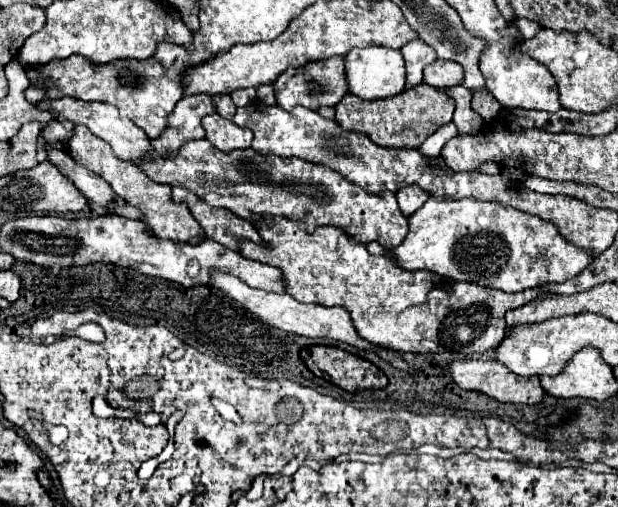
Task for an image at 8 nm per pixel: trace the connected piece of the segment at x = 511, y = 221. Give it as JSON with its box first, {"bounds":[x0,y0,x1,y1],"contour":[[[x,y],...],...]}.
{"bounds":[392,199,594,293],"contour":[[[428,199],[408,217],[406,239],[392,249],[408,271],[428,269],[454,281],[470,281],[508,293],[540,283],[564,283],[594,261],[594,251],[562,239],[558,227],[498,201]]]}

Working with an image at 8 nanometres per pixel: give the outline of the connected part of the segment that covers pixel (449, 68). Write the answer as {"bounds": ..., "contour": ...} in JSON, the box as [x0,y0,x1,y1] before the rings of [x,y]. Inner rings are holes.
{"bounds":[424,59,464,87],"contour":[[[436,59],[434,63],[430,63],[424,69],[424,83],[432,85],[432,87],[450,87],[450,85],[458,85],[462,83],[464,71],[460,63],[454,61],[444,61],[444,59]]]}

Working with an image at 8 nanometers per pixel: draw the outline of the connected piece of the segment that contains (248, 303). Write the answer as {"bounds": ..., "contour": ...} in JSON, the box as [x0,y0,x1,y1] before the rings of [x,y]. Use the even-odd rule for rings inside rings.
{"bounds":[210,271,382,351],"contour":[[[212,271],[210,273],[210,285],[216,291],[226,293],[228,297],[232,297],[234,301],[242,303],[250,313],[254,313],[256,317],[262,319],[262,323],[278,327],[280,331],[288,331],[288,333],[296,333],[296,335],[304,335],[304,337],[330,337],[336,341],[344,341],[348,345],[356,345],[358,349],[372,349],[372,351],[382,351],[382,347],[370,345],[368,341],[364,341],[356,331],[354,325],[350,321],[350,313],[342,307],[324,307],[324,305],[308,305],[308,303],[300,303],[294,297],[290,297],[288,293],[266,293],[266,291],[258,291],[248,287],[244,281],[240,281],[238,277],[224,273],[224,271]]]}

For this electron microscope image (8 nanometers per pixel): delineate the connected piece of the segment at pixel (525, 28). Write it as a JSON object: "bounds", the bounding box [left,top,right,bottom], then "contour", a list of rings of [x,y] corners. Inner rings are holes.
{"bounds":[516,19,540,39],"contour":[[[516,19],[516,25],[518,25],[518,29],[520,29],[524,39],[530,39],[530,37],[534,37],[540,31],[540,25],[530,21],[530,19]]]}

